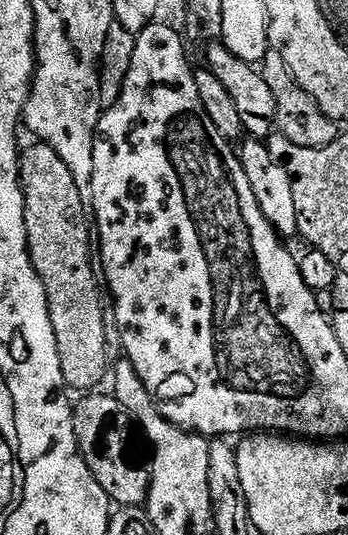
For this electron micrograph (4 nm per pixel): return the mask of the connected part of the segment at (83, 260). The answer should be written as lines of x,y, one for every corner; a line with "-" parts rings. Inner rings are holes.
45,144
36,145
38,146
30,146
26,151
21,151
20,154
22,189
26,192
26,231
28,232
30,244
30,259
46,289
46,299
48,300
48,308
50,309
50,319
52,320
52,326
56,332
58,351
62,353
62,371
66,377
66,386
70,388
75,386
76,389
82,390
81,392
90,392
95,388
101,387
98,385
101,384
102,377
104,377
105,374
107,377
108,374
108,366
106,370
106,318
108,322
108,310
106,306
102,308
98,306
97,290
94,288
93,278
91,278
90,275
89,262
95,258
95,255
92,253
92,250
90,250
90,242
92,246
92,222
88,217
88,202
84,197
83,187
80,185
80,182
74,178
74,175
69,170
68,165
65,164
64,160
61,159
61,156
59,156
51,146

